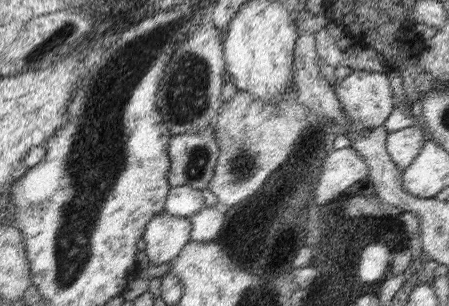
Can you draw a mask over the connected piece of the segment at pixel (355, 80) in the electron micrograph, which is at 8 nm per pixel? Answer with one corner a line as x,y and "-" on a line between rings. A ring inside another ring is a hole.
354,70
352,74
343,79
337,92
351,119
346,136
354,132
367,132
384,127
394,107
397,106
393,83
390,77
383,72

